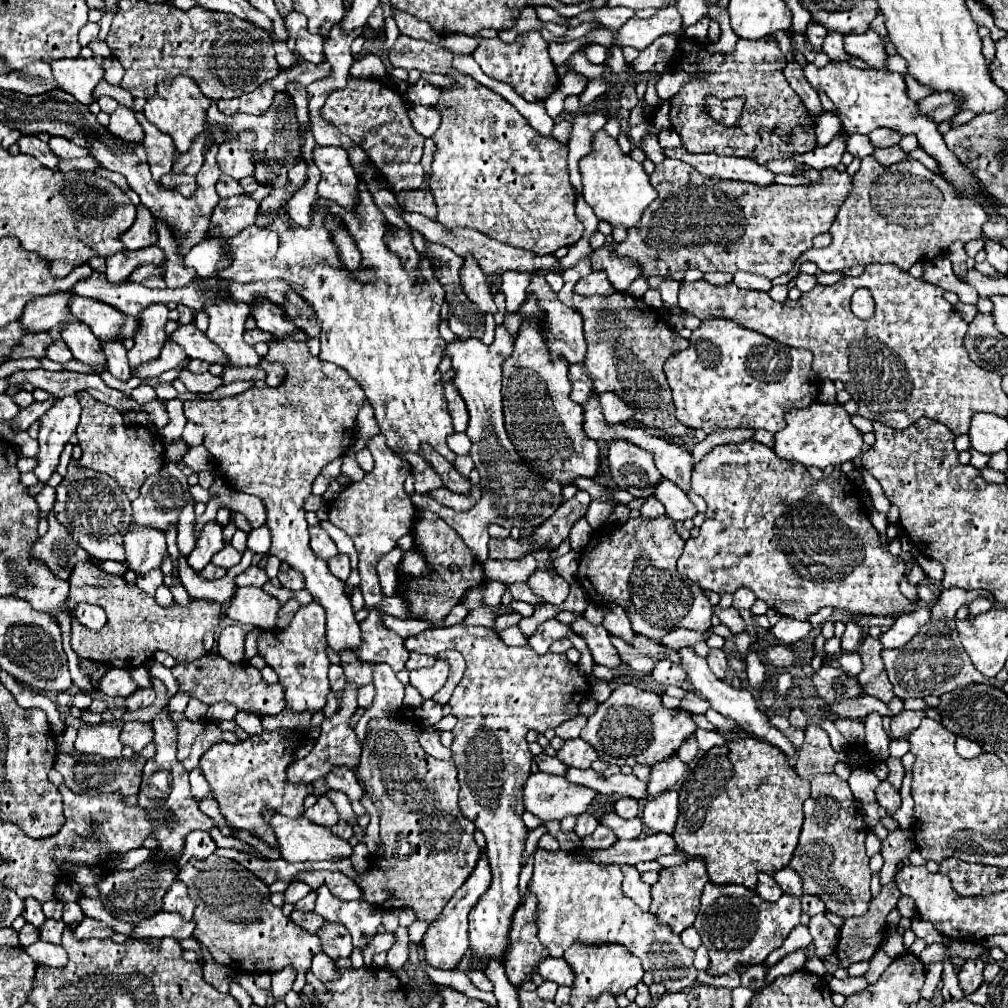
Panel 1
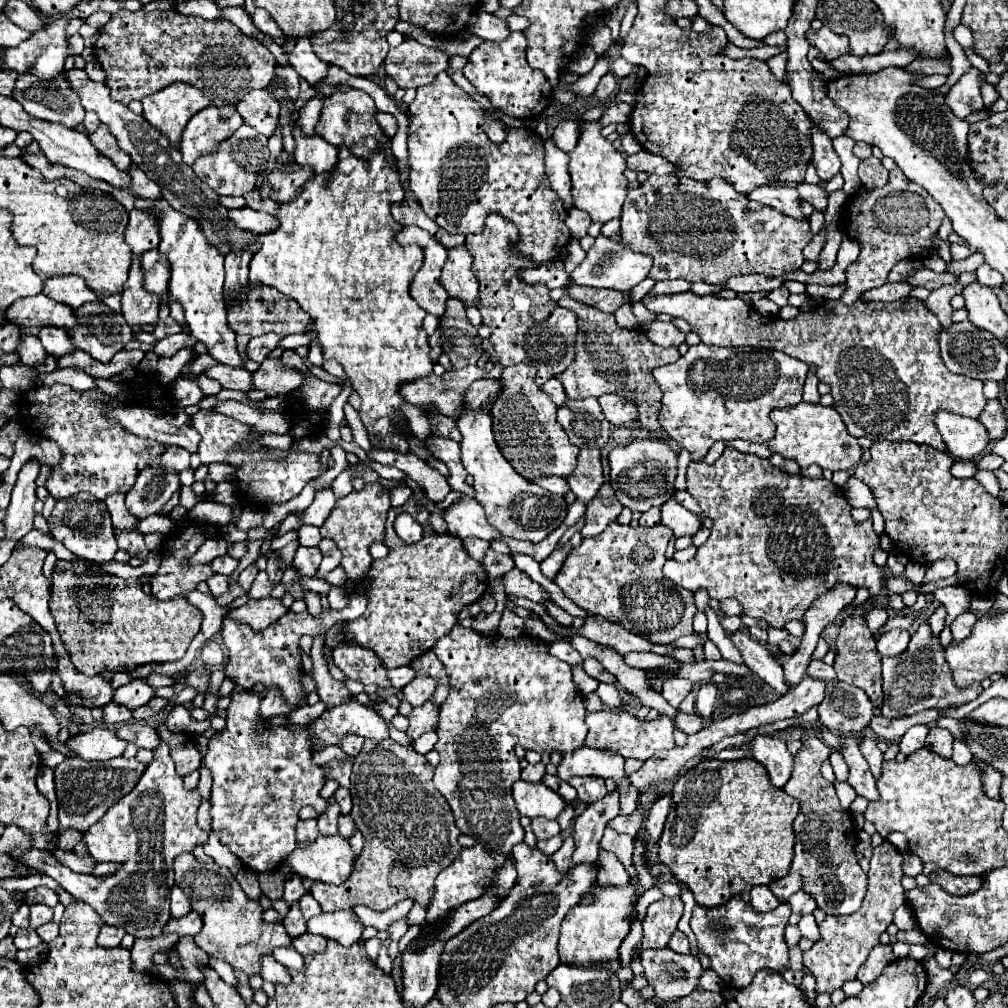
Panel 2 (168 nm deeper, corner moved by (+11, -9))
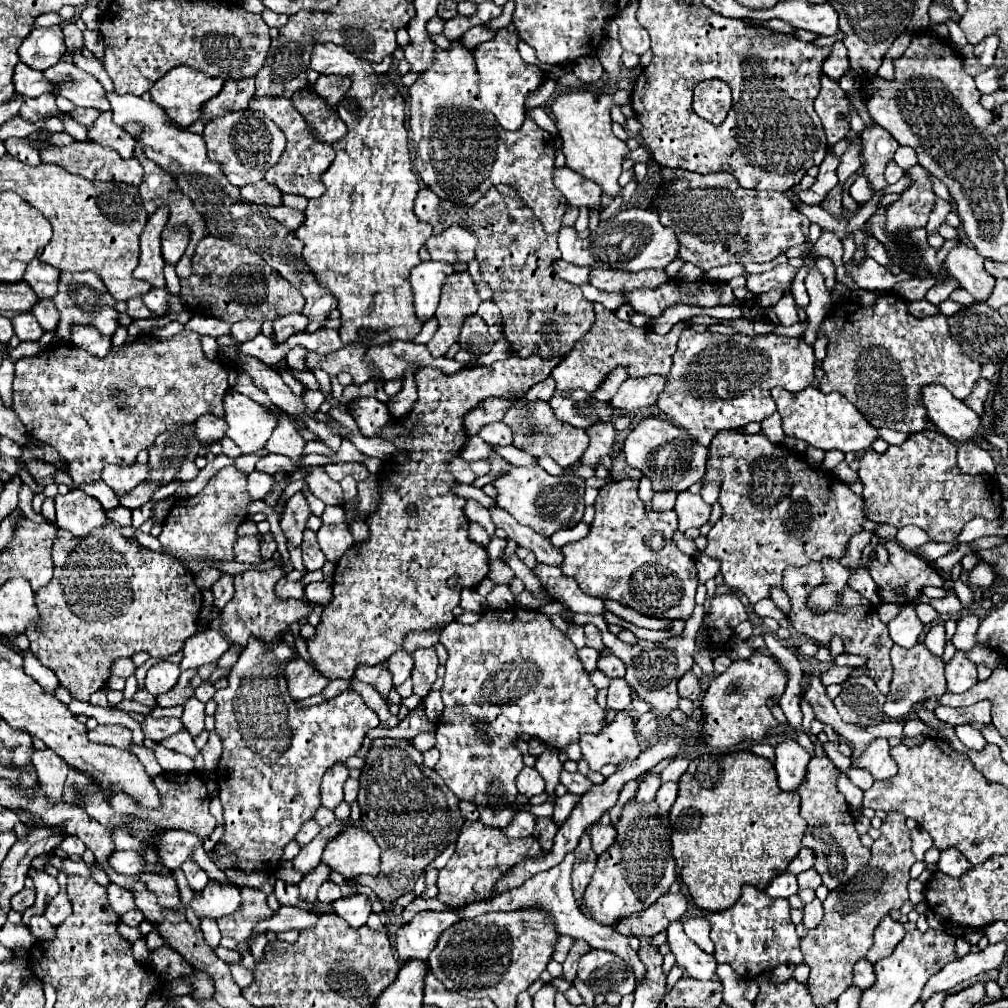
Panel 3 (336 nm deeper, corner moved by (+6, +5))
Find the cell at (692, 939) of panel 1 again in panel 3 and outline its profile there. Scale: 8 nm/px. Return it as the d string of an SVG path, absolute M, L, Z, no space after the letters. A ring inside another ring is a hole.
M691 917L691 919L683 919L683 927L685 927L685 933L691 941L695 941L695 945L699 949L703 949L705 953L713 953L715 947L713 947L713 941L709 937L709 921L703 919L703 917Z

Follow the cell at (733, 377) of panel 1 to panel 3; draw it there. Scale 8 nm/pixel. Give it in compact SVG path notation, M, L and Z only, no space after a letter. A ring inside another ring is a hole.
M685 329L679 337L673 367L667 375L665 391L657 399L657 407L675 423L691 433L701 445L709 447L715 433L723 429L739 429L751 421L763 421L775 413L771 389L783 387L799 393L815 379L813 347L803 337L785 335L721 335L697 333Z

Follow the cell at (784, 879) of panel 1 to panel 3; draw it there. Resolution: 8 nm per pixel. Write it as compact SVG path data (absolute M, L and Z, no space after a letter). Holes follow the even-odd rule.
M803 847L801 851L799 851L799 855L791 861L791 865L789 865L789 873L799 873L799 871L805 871L805 869L811 869L813 867L813 863L815 863L815 853L811 853L807 847Z

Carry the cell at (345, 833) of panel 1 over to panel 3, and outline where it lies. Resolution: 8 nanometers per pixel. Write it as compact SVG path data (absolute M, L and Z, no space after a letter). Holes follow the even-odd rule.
M335 763L323 777L321 783L321 805L327 809L335 809L343 801L343 783L349 777L349 769L345 763Z

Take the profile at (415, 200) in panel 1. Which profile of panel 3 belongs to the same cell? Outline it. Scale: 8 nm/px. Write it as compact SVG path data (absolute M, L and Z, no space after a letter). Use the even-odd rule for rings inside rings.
M495 185L475 205L455 205L453 201L441 201L441 197L435 197L431 189L423 187L417 193L415 201L417 217L431 223L433 233L441 233L443 229L447 229L447 225L461 225L477 235L477 259L481 265L481 277L493 289L493 303L501 309L503 315L505 339L511 343L513 351L519 357L529 357L533 353L541 357L567 355L577 339L591 329L591 325L595 323L593 305L583 297L579 287L555 277L553 263L555 259L561 259L561 253L557 249L559 235L545 233L541 221L535 219L527 205L523 205L523 199L515 193L515 189L511 189L509 185Z

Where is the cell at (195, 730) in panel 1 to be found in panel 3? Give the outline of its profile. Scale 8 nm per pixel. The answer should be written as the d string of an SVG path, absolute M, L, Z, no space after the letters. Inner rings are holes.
M183 731L183 733L177 733L177 735L171 735L167 739L161 741L161 745L165 745L167 749L175 751L175 753L183 753L187 757L195 757L199 751L193 743L193 737L189 735L189 731Z

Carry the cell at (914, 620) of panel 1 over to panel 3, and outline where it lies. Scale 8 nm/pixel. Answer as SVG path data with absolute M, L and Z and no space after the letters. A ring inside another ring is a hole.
M905 605L901 607L899 615L889 621L889 633L891 633L891 639L905 647L905 649L911 649L917 641L919 641L919 635L923 631L923 623L919 621L917 613L915 613L915 607L913 605Z

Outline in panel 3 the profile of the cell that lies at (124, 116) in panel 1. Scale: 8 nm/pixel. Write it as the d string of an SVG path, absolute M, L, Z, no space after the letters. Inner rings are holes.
M101 113L97 117L97 121L87 129L87 135L89 135L89 139L93 143L107 145L107 147L115 149L123 159L131 159L133 157L135 141L131 139L129 133L125 133L123 129L119 129L119 125L113 123L111 113Z

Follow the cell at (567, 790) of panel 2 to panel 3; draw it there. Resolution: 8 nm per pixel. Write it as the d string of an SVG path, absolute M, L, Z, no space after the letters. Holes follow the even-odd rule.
M561 771L561 783L573 795L585 795L589 791L589 787L593 785L585 775L581 775L581 773L567 773L567 771Z

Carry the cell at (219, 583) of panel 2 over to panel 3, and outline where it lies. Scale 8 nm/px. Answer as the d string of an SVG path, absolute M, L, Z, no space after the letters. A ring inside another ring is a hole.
M223 575L211 589L213 593L213 605L221 611L225 607L225 603L233 597L233 577L231 575Z

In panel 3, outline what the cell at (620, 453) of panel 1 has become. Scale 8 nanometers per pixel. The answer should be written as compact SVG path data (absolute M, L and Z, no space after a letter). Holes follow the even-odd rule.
M649 417L643 419L625 441L625 457L627 463L647 475L653 483L653 491L687 491L691 483L699 483L705 473L705 461L709 449L699 445L695 437L691 437L683 427L673 425L671 421Z

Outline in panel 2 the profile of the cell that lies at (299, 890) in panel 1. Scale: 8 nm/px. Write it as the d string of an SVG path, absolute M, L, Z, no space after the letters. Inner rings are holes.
M290 879L290 881L286 881L286 891L284 891L284 901L288 903L288 905L292 905L292 903L296 903L302 895L306 893L306 889L302 887L302 881L300 879Z

